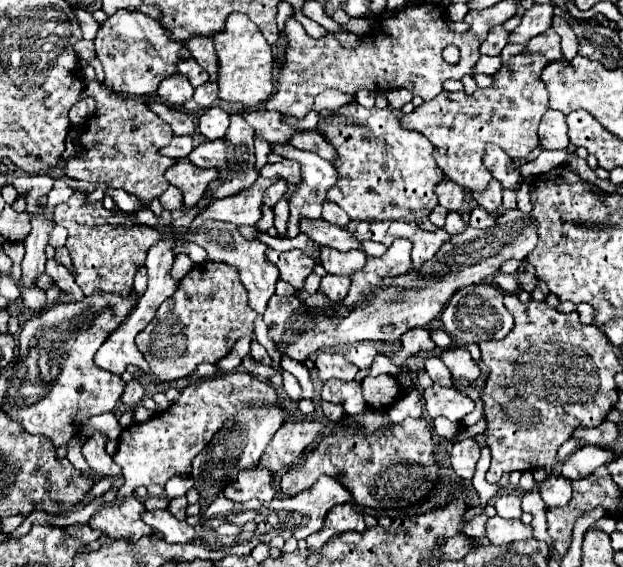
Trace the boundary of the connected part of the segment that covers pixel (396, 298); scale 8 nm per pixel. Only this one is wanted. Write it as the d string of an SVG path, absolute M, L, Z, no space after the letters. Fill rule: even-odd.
M512 208L496 220L496 226L490 226L486 230L466 228L466 232L452 236L438 250L436 262L430 260L420 270L412 268L404 276L382 280L380 288L376 288L376 292L364 302L354 304L354 308L334 304L338 310L338 318L326 318L322 308L310 308L302 304L296 296L274 294L264 312L268 336L276 342L276 346L282 344L284 354L300 362L308 360L316 352L336 350L362 340L398 340L406 328L428 326L436 316L440 316L442 306L456 290L498 274L502 262L506 260L524 260L536 248L536 242L538 236L532 220L526 220L526 214L522 210ZM418 272L428 276L422 276L424 280L418 280ZM386 324L396 326L390 336L380 332L380 328Z

